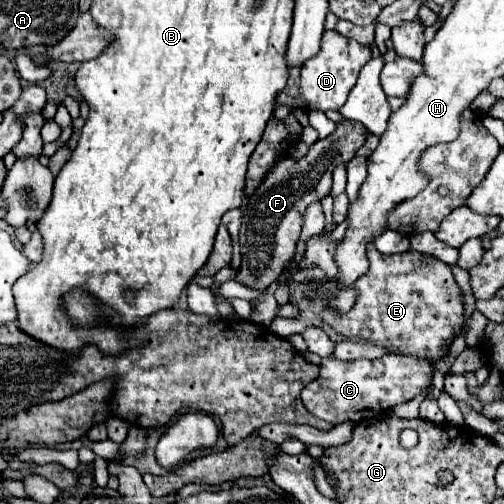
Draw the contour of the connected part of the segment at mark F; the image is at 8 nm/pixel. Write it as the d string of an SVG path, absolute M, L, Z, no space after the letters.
M342 121L332 135L316 141L308 155L300 161L290 157L280 159L270 173L262 179L258 189L246 197L240 223L240 255L242 265L236 273L236 281L250 289L266 289L270 283L278 279L284 265L294 257L296 241L302 229L302 215L308 203L326 197L332 187L332 169L338 163L348 163L354 153L362 147L368 131L360 123Z

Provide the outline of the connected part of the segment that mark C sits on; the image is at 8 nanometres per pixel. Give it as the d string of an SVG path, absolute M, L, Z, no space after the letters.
M382 355L378 359L340 361L326 357L320 363L320 377L310 381L302 389L304 407L318 419L330 423L364 421L392 409L398 403L406 403L416 395L424 393L432 381L434 367L428 361L418 361L408 355Z

